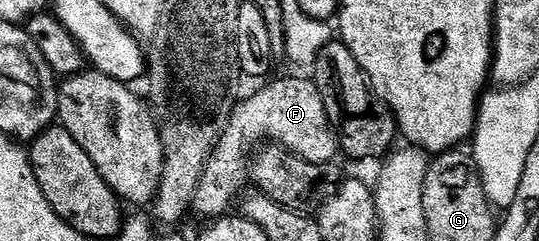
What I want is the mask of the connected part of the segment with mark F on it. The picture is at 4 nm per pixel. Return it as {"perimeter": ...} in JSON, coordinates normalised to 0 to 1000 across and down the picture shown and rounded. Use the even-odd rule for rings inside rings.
{"perimeter":[[[534,315],[529,332],[512,332],[506,349],[479,369],[469,398],[451,415],[453,402],[432,444],[423,519],[416,527],[408,581],[386,651],[386,718],[371,751],[367,784],[367,863],[371,846],[378,880],[410,876],[408,809],[423,780],[423,730],[416,714],[430,714],[430,780],[440,805],[455,793],[453,747],[456,763],[464,730],[464,651],[471,618],[492,589],[516,589],[521,614],[534,618],[542,643],[557,647],[577,680],[609,689],[627,647],[623,564],[605,490],[597,390],[590,390],[577,328],[555,332],[549,315]]]}

